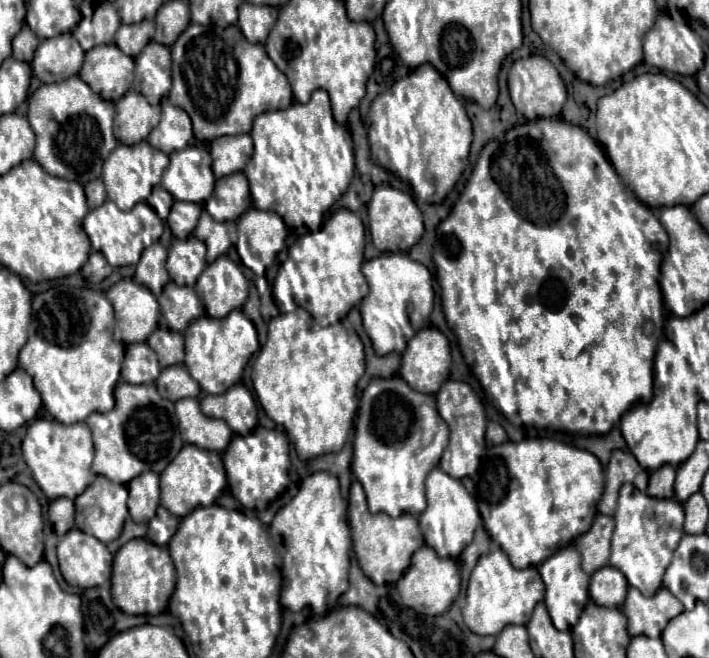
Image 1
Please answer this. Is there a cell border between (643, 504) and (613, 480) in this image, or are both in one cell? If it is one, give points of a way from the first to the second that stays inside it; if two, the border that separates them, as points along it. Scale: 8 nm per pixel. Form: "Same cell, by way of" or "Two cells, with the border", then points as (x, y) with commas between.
Two cells, with the border (613, 516), (617, 508), (619, 491), (621, 490), (621, 487), (624, 484), (633, 484), (637, 489), (639, 489), (639, 491), (646, 492)

